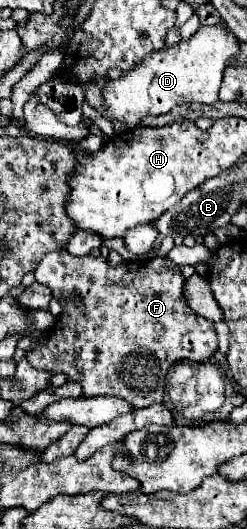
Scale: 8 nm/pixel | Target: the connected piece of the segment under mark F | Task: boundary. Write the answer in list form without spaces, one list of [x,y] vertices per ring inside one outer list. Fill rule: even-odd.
[[[56,250],[56,252],[48,252],[38,268],[34,270],[34,276],[36,276],[36,282],[42,284],[42,286],[48,286],[52,290],[52,296],[56,300],[66,300],[66,306],[60,314],[60,318],[56,318],[56,324],[54,328],[48,332],[46,336],[46,342],[40,344],[38,348],[30,350],[26,354],[26,360],[36,368],[36,370],[46,370],[46,372],[52,372],[52,374],[66,374],[70,382],[80,382],[82,384],[82,396],[118,396],[122,400],[126,400],[132,408],[146,408],[150,404],[162,404],[162,396],[164,396],[164,380],[166,380],[166,374],[170,370],[172,364],[180,362],[180,360],[190,360],[190,362],[206,362],[216,350],[218,350],[218,340],[216,340],[216,332],[214,332],[214,322],[202,318],[202,316],[196,316],[190,306],[186,304],[184,296],[182,296],[182,286],[184,286],[184,276],[180,274],[178,266],[168,260],[168,258],[154,258],[154,260],[148,260],[148,262],[124,262],[120,266],[110,266],[104,258],[100,256],[82,256],[82,258],[76,258],[76,256],[68,256],[64,250]],[[80,296],[82,304],[80,306],[74,306],[72,300]]]

